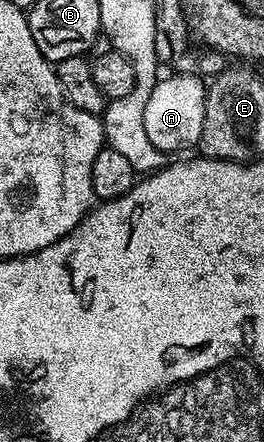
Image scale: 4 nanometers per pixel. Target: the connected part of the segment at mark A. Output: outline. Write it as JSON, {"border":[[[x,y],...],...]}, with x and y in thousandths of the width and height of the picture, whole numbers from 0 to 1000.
{"border":[[[723,165],[602,176],[545,238],[545,296],[598,342],[655,346],[727,330],[739,335],[761,321],[784,190],[754,167]]]}

